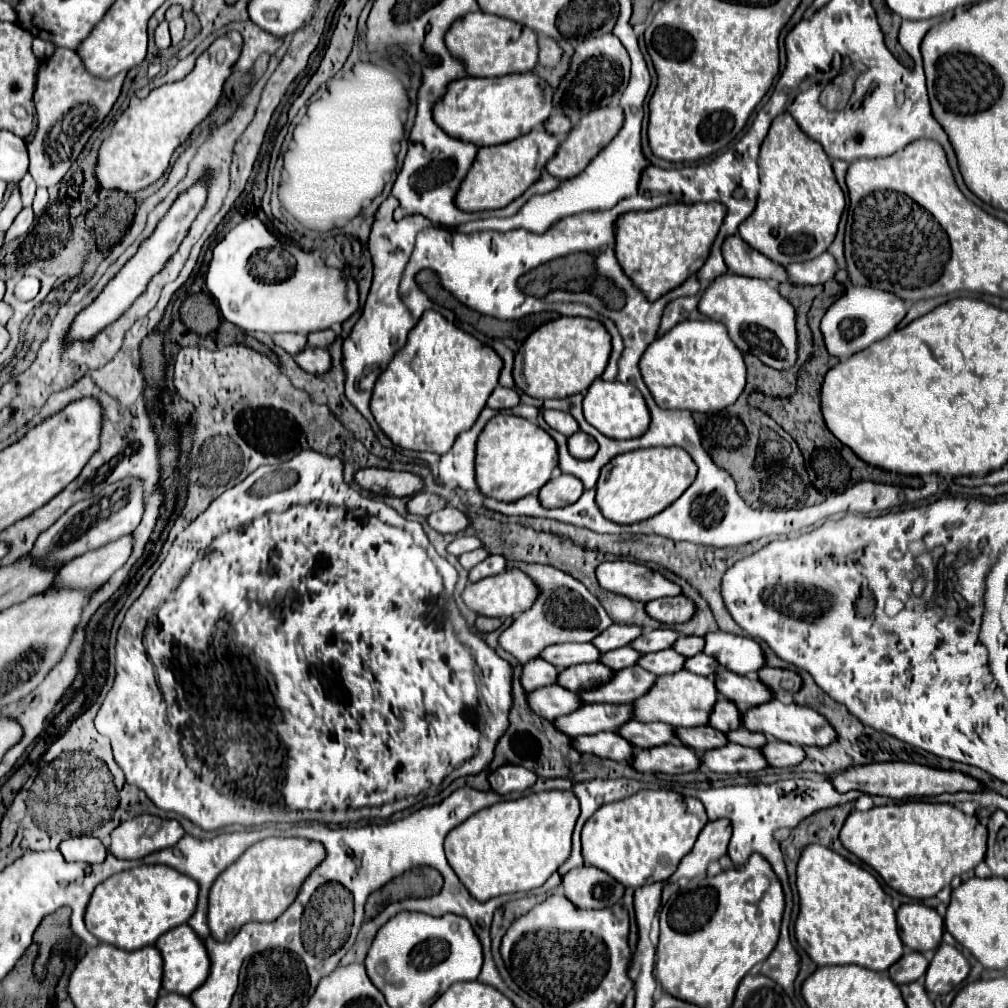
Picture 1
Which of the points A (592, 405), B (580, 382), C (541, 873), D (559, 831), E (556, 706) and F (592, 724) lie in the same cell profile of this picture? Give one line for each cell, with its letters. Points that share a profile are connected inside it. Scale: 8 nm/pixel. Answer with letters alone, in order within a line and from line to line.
A
B
C D
E
F

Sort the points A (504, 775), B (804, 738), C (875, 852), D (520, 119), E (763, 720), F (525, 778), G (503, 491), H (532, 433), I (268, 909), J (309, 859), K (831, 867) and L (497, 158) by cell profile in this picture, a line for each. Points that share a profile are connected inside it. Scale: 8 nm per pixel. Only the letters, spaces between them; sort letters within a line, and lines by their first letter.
A F
B E
C
D
G H
I J
K
L

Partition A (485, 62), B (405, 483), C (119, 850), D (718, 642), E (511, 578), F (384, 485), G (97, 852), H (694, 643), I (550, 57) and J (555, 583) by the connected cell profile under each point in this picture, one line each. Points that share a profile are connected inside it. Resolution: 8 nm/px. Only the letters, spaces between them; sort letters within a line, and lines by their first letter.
A
B F
C
D
E
G
H
I
J

